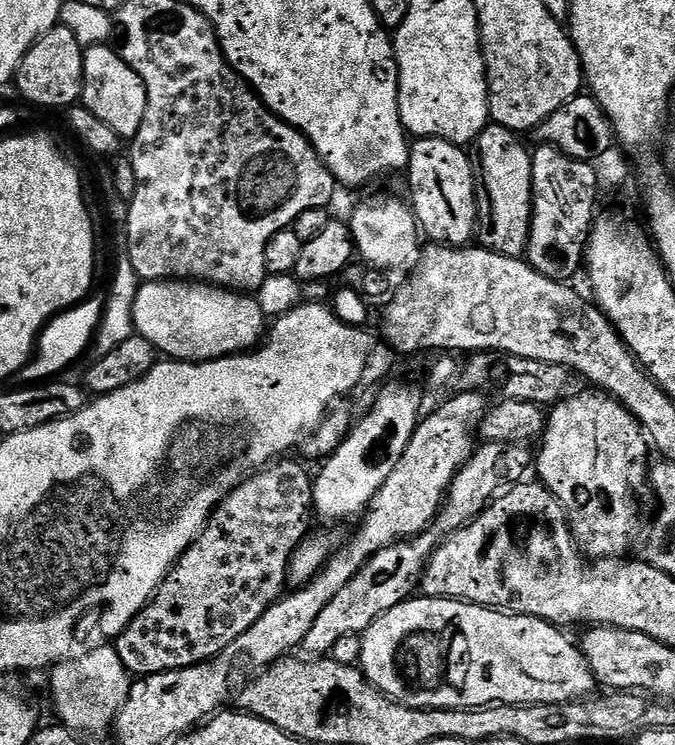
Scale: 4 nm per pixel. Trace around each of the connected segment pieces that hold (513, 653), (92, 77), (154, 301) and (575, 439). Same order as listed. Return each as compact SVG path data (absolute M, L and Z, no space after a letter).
M421 595L417 598L411 598L404 601L403 604L394 606L390 609L388 613L384 616L378 617L378 619L362 634L362 639L360 640L360 655L358 657L359 667L362 669L364 676L372 683L374 687L378 689L382 694L386 694L391 698L391 700L398 701L399 704L405 704L407 708L419 708L421 710L431 710L433 712L459 712L461 710L479 710L482 708L491 708L493 706L527 706L530 704L571 704L573 702L579 702L585 698L591 697L593 695L592 688L597 687L596 678L592 675L590 666L588 665L588 660L584 656L583 651L579 647L576 648L563 636L561 629L555 624L548 624L545 620L539 620L533 616L514 616L511 612L502 612L494 608L484 608L480 604L465 604L462 600L437 600L431 596Z
M96 44L84 50L84 95L83 107L88 108L114 134L121 138L131 138L138 134L142 118L146 114L146 86L142 78L120 57L115 47Z
M150 280L136 289L136 301L132 311L135 331L150 341L157 353L177 362L217 360L223 356L235 356L255 349L266 332L266 313L261 310L259 299L248 294L233 292L199 282L182 280Z
M600 390L588 391L592 392L577 391L551 409L542 437L544 449L537 460L535 457L534 472L540 475L537 476L539 483L564 507L568 527L585 557L596 562L616 562L627 557L624 555L627 554L628 547L632 544L632 535L636 532L636 519L640 516L640 491L648 480L650 441L639 420L630 415L620 401L613 400Z

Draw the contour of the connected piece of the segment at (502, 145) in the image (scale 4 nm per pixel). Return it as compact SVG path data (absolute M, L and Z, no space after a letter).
M492 122L474 142L478 157L478 184L482 189L479 243L492 252L517 258L528 251L532 225L532 152L520 140L523 139L517 133Z

